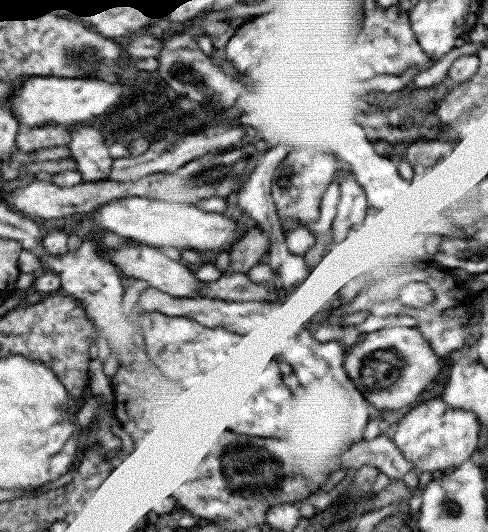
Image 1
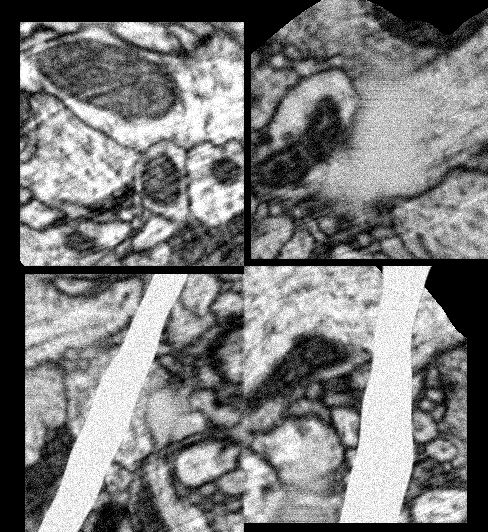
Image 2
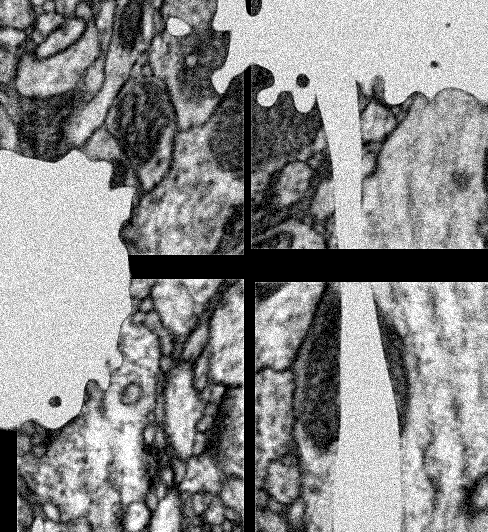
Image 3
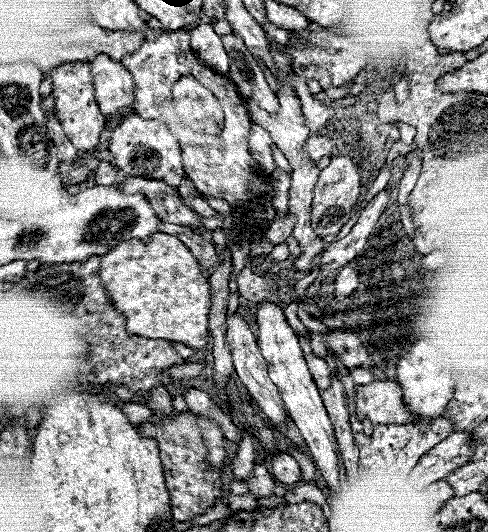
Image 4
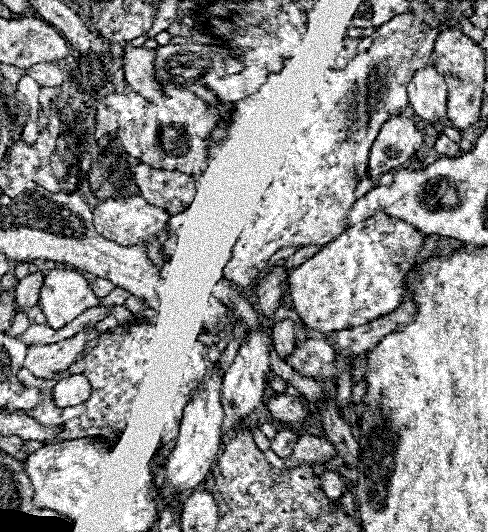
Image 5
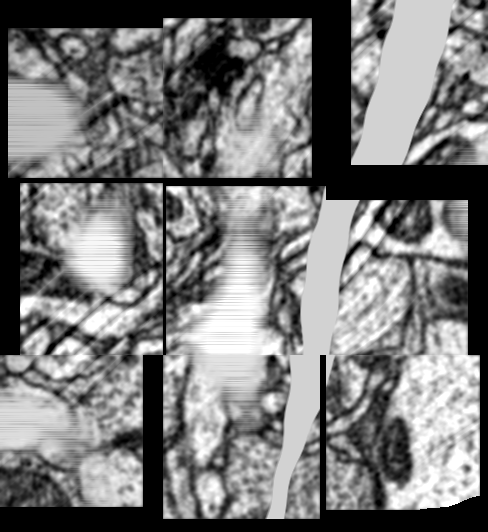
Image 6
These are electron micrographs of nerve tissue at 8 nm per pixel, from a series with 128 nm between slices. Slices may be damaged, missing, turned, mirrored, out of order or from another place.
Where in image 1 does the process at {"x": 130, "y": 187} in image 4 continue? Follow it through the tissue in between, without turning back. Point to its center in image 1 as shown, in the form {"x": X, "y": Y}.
{"x": 319, "y": 367}

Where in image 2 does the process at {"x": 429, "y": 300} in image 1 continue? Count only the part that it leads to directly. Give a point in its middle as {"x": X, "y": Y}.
{"x": 78, "y": 162}

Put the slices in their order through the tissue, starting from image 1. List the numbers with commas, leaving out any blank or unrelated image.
1, 4, 6, 5, 2, 3

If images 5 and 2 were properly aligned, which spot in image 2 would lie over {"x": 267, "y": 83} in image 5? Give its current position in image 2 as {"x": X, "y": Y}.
{"x": 150, "y": 140}

